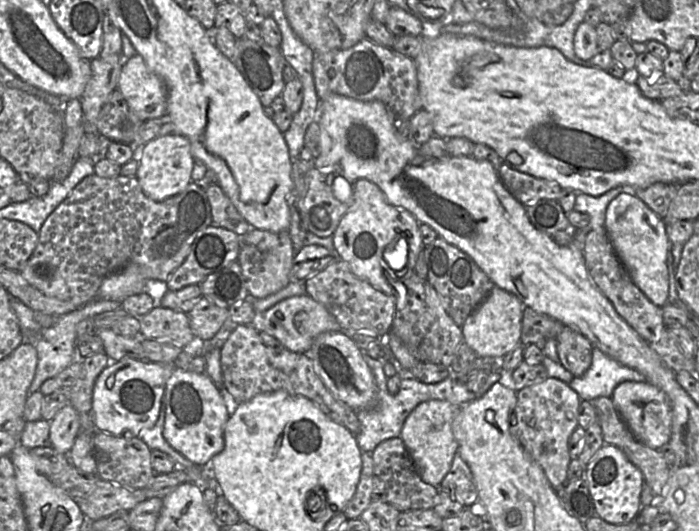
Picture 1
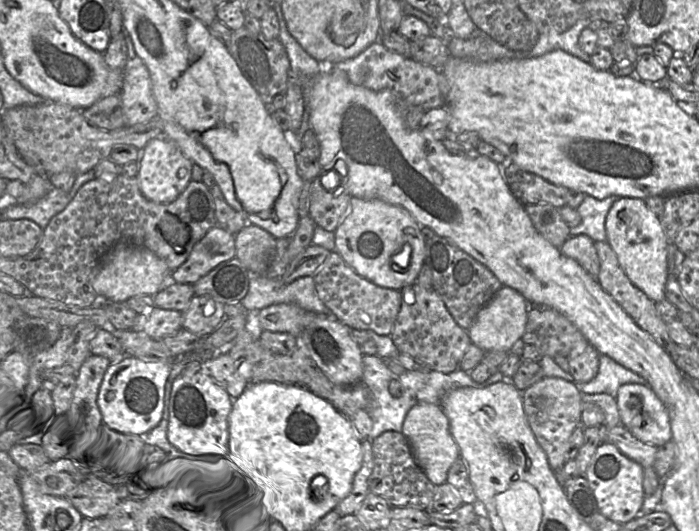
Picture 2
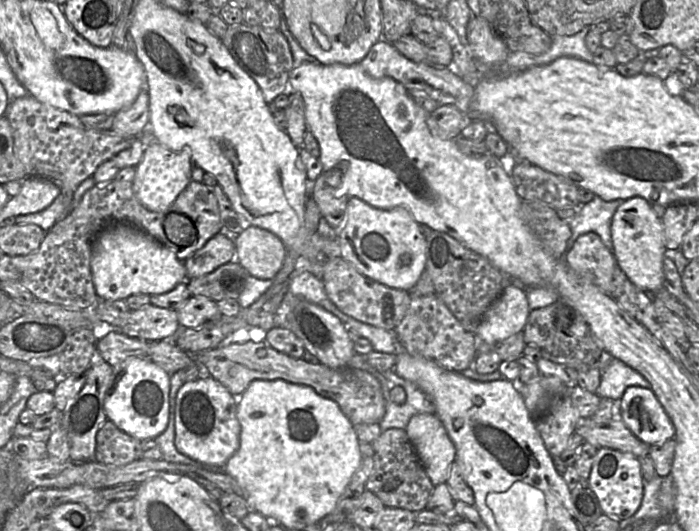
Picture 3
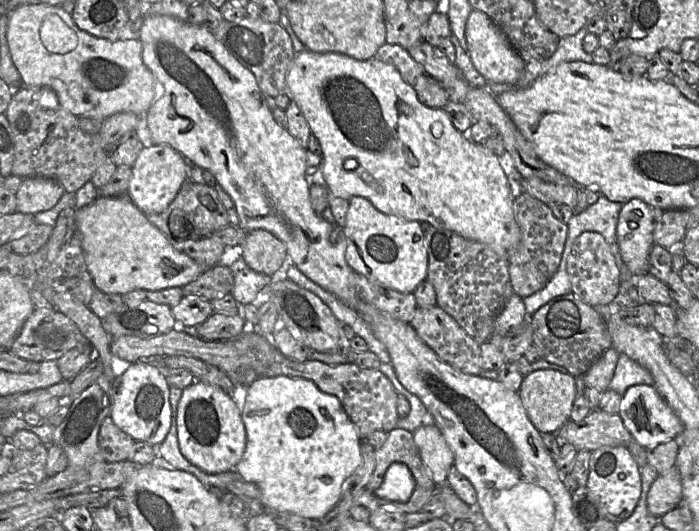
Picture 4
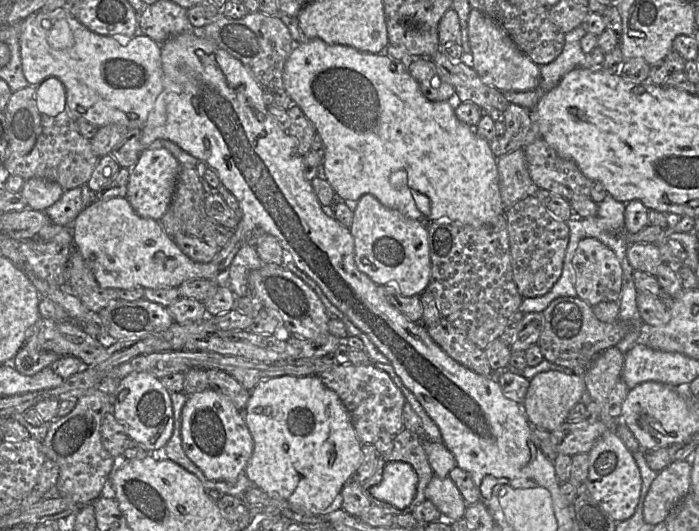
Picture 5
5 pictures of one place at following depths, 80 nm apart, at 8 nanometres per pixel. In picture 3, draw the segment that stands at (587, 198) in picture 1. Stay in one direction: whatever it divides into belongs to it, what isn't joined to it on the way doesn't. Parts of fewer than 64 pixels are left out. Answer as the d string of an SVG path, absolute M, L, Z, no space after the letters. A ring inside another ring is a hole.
M595 195L591 201L579 207L575 219L569 225L571 228L571 236L568 239L562 260L564 260L566 251L572 247L575 240L581 234L587 232L598 234L604 245L612 252L611 220L616 209L623 201L622 199L604 201Z

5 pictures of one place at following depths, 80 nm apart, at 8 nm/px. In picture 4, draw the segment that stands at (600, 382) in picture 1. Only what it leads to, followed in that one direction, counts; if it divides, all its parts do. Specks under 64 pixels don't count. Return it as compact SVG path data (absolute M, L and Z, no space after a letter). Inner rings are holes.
M619 354L608 390L613 390L624 395L628 388L637 384L653 385L654 380L652 374L627 355Z

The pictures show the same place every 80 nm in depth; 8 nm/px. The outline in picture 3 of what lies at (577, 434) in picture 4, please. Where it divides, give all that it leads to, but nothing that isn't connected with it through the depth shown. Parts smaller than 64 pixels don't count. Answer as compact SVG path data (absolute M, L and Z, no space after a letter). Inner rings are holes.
M620 415L605 423L596 423L590 417L580 419L575 433L597 449L611 448L631 453L637 458L649 456L650 445L639 440L626 427Z

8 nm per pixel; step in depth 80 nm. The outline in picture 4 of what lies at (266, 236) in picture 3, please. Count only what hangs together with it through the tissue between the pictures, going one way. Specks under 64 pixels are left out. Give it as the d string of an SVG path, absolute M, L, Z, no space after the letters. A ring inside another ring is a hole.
M256 229L245 234L237 253L252 270L272 276L281 268L288 251L281 239L267 230Z

